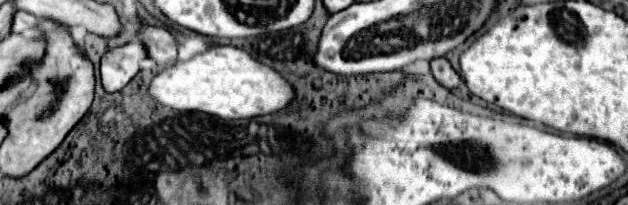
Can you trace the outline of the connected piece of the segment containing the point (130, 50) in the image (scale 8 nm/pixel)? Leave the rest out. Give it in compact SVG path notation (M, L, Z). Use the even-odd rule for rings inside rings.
M134 40L124 46L112 48L102 56L102 86L106 92L122 90L140 70L140 60L146 58L142 42Z

